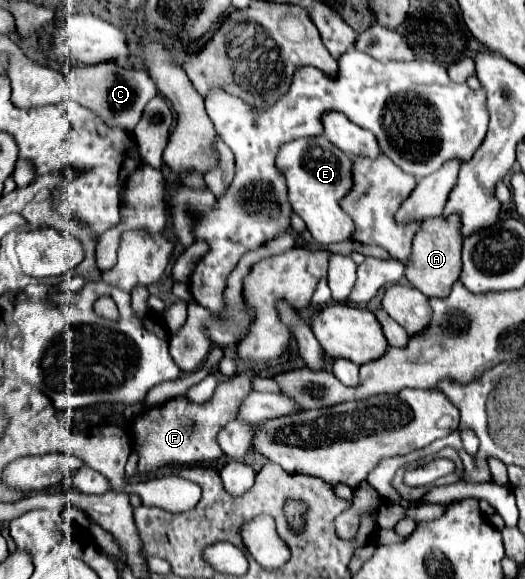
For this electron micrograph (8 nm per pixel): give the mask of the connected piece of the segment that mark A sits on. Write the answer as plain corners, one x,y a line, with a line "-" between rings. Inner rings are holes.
459,214
429,218
423,222
421,230
413,240
413,254
411,260
407,262
405,278
425,296
437,296
437,298
447,296
453,282
459,278
461,246
463,246
463,234
459,222
461,222

